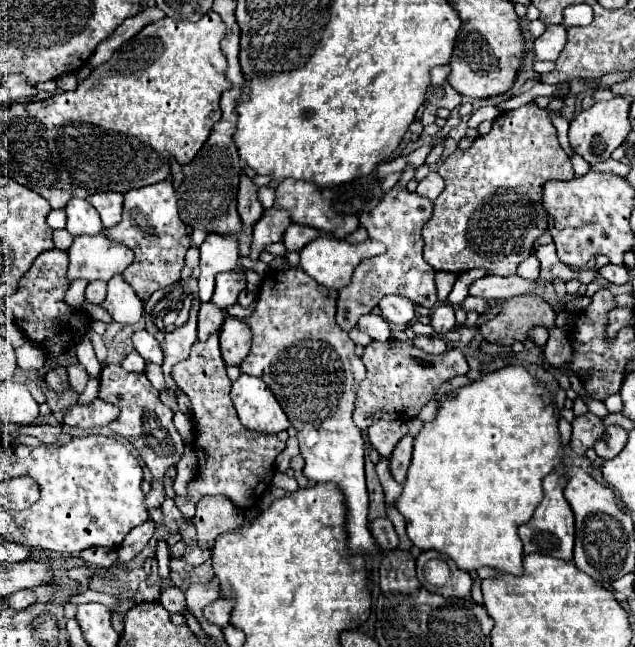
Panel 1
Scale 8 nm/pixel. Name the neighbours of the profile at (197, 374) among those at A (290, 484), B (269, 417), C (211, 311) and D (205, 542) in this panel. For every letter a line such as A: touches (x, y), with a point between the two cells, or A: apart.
A: touches (272, 477)
B: touches (239, 417)
C: touches (208, 338)
D: touches (217, 495)

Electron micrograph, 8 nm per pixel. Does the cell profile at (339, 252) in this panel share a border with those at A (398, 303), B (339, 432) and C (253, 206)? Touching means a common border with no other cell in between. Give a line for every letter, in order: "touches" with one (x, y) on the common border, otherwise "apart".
A: apart
B: touches (316, 280)
C: apart

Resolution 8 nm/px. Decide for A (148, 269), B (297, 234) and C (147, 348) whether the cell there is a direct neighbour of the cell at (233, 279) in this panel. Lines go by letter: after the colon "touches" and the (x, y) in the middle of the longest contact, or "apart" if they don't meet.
A: apart
B: apart
C: apart

